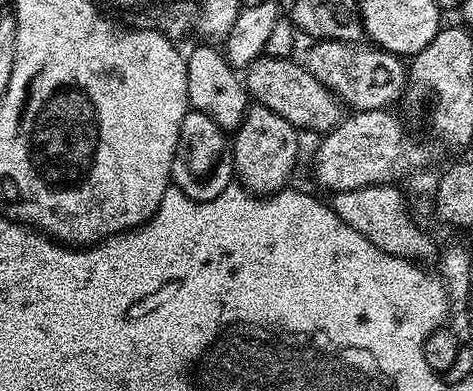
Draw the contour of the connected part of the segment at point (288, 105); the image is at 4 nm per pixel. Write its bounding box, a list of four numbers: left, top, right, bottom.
[244,55,345,134]

